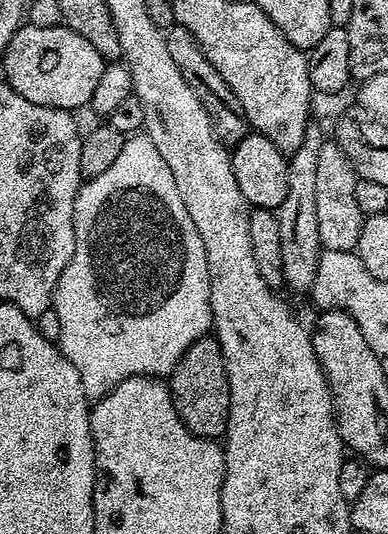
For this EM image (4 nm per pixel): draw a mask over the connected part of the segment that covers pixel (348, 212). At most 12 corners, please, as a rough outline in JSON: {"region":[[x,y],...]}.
{"region":[[337,143],[316,166],[323,250],[357,250],[359,179]]}

